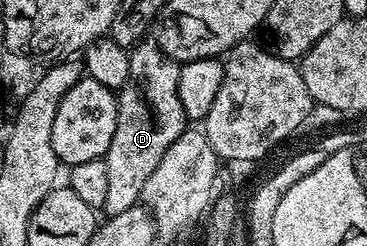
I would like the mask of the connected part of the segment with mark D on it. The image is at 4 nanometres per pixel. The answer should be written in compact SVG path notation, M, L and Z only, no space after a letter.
M151 39L141 41L128 53L128 78L126 83L120 86L116 98L118 123L114 127L114 139L110 139L108 152L102 158L108 172L108 189L103 207L103 212L108 217L118 215L138 204L144 195L146 179L150 179L154 167L158 167L162 155L170 151L170 143L174 143L174 139L178 139L178 135L182 135L185 131L186 118L182 111L182 99L178 99L179 74L178 62L170 59Z

